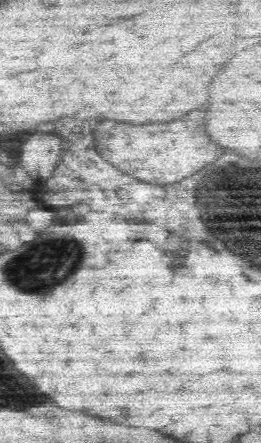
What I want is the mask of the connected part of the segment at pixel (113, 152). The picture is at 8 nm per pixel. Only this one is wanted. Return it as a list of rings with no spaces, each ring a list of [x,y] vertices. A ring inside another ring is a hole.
[[[193,110],[179,120],[157,124],[121,124],[105,120],[103,126],[95,126],[93,130],[93,148],[103,157],[103,161],[137,181],[149,182],[150,185],[171,184],[191,176],[193,172],[201,170],[223,154],[221,148],[209,142],[207,134],[203,132],[203,122],[203,110]]]

